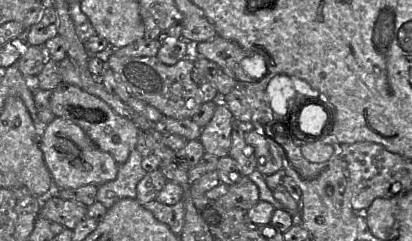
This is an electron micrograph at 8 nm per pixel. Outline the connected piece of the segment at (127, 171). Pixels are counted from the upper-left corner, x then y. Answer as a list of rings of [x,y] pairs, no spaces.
[[[135,147],[126,162],[118,166],[117,177],[98,186],[97,201],[107,209],[123,198],[136,199],[137,185],[147,174],[141,162],[143,156]]]

